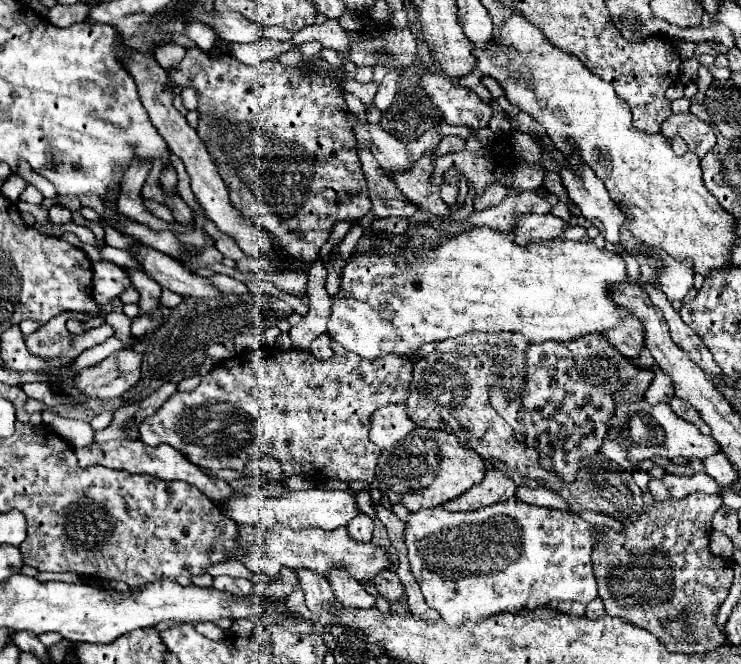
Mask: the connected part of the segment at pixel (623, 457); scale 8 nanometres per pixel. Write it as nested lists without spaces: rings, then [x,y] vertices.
[[[604,440],[600,452],[602,452],[608,460],[620,464],[620,468],[624,468],[624,470],[628,470],[628,472],[632,470],[632,466],[630,466],[630,462],[628,462],[628,452],[626,452],[622,446],[618,446],[614,440]]]

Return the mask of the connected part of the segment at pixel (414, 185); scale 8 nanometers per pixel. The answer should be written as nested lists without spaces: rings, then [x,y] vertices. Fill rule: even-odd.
[[[436,148],[428,150],[414,166],[412,166],[412,172],[404,172],[404,176],[392,176],[398,184],[398,188],[402,190],[402,194],[408,198],[410,204],[414,204],[418,210],[424,210],[424,212],[430,212],[434,216],[450,216],[450,206],[440,198],[440,190],[438,186],[432,184],[432,172],[434,172],[434,166],[430,164],[432,162],[432,154],[436,154]]]

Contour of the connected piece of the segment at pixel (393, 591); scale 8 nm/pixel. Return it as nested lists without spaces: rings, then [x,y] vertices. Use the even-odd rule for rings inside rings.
[[[382,570],[382,572],[378,572],[378,574],[374,576],[374,586],[376,586],[376,590],[380,592],[380,596],[384,596],[388,602],[406,598],[404,586],[402,586],[400,578],[396,576],[396,572],[392,572],[392,570]]]

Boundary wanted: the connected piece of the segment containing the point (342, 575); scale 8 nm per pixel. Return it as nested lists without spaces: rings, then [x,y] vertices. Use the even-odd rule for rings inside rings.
[[[332,568],[328,574],[328,582],[334,590],[336,600],[346,608],[370,608],[374,606],[374,598],[364,590],[364,586],[348,576],[342,568]]]

